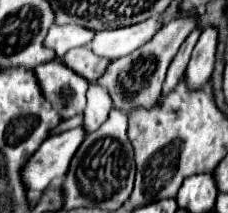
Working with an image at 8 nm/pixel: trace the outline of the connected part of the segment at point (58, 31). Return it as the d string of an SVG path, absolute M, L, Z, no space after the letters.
M53 25L45 37L45 47L47 49L53 49L57 57L61 57L63 53L67 53L69 49L73 47L79 47L79 45L87 45L87 41L91 41L93 37L93 31L89 29L83 29L83 27L77 27L77 25Z

